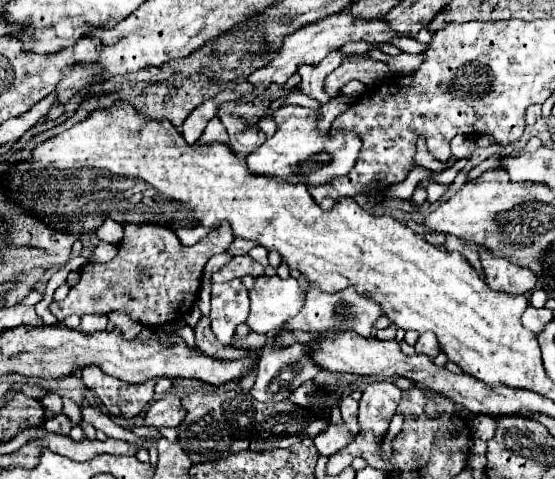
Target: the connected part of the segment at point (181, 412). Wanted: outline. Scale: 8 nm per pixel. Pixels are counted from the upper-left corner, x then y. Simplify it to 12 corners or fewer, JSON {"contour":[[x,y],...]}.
{"contour":[[172,393],[154,401],[144,415],[152,427],[178,427],[186,409]]}

